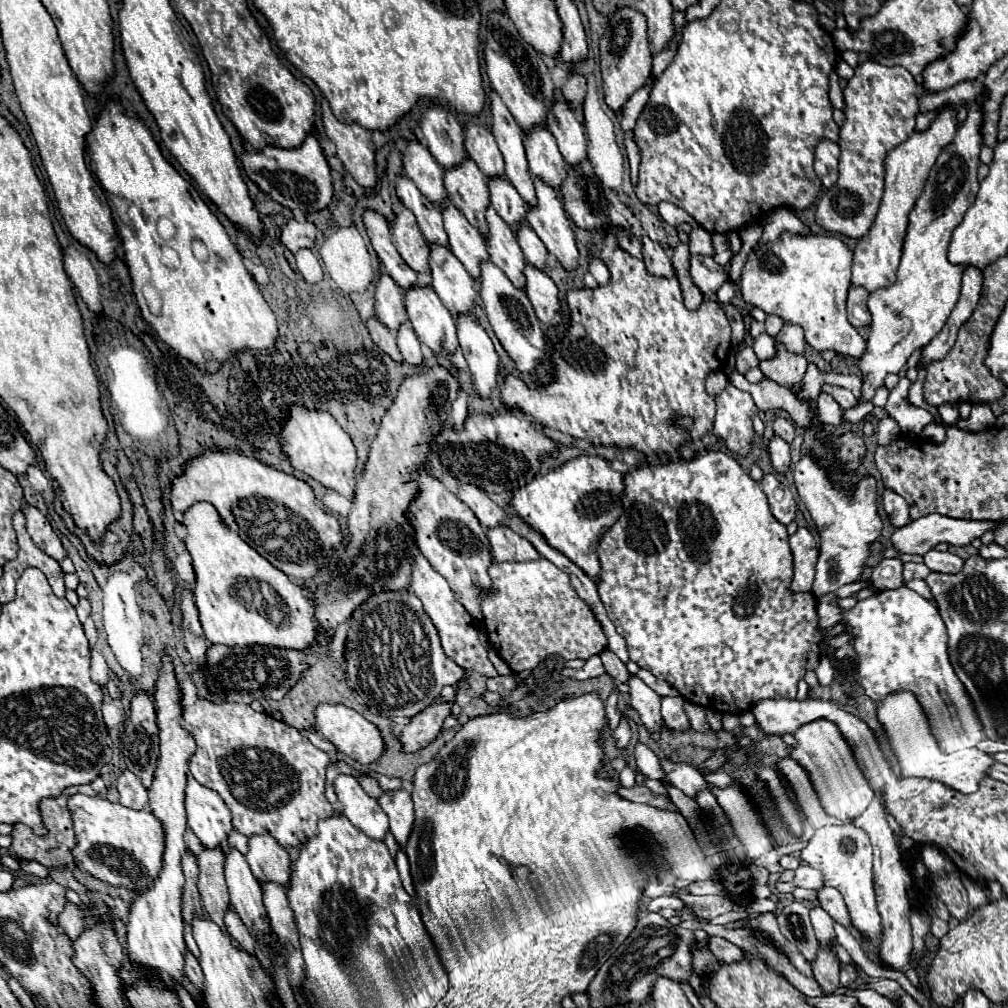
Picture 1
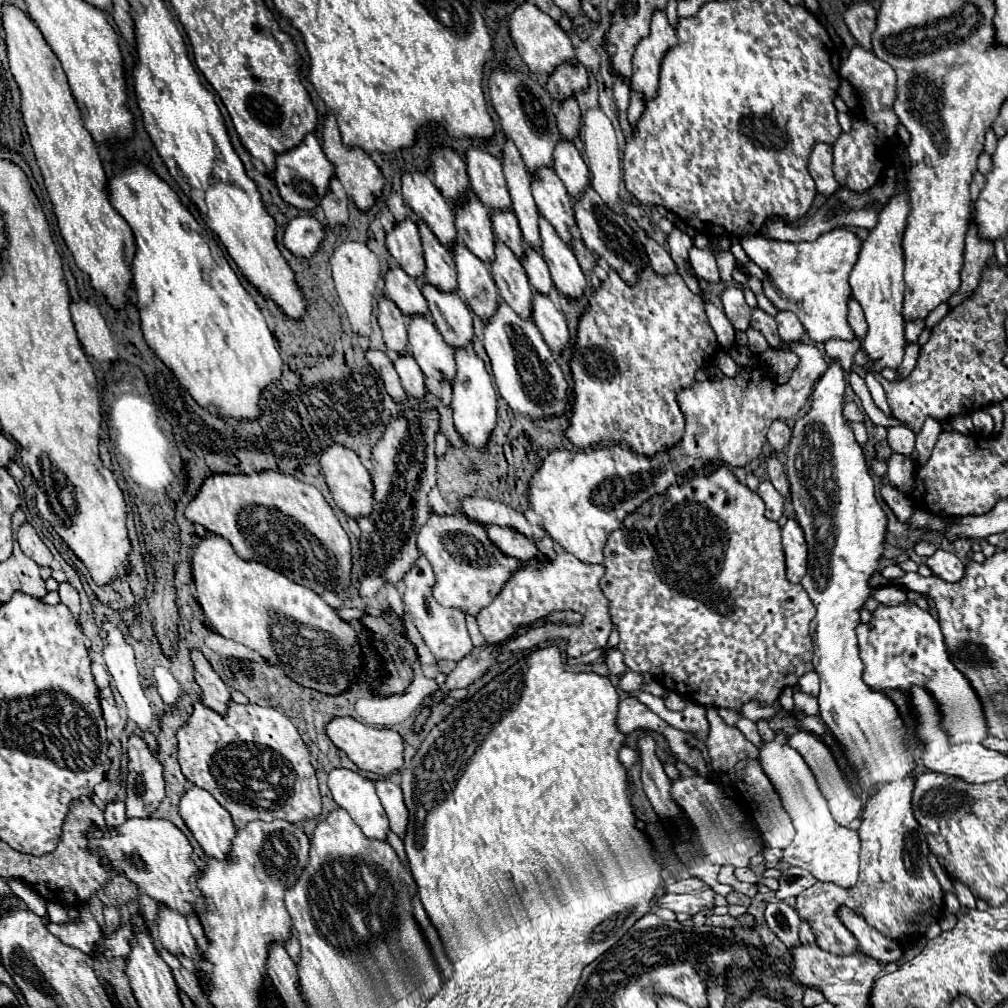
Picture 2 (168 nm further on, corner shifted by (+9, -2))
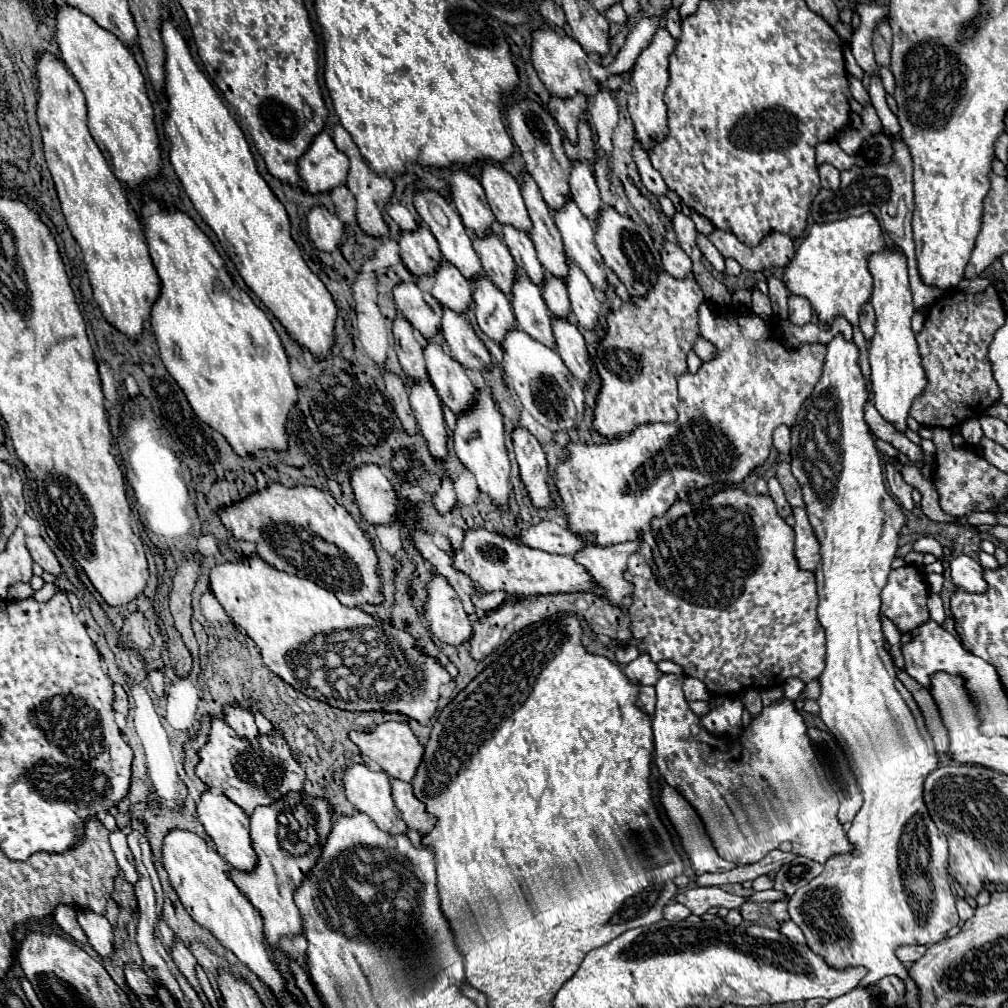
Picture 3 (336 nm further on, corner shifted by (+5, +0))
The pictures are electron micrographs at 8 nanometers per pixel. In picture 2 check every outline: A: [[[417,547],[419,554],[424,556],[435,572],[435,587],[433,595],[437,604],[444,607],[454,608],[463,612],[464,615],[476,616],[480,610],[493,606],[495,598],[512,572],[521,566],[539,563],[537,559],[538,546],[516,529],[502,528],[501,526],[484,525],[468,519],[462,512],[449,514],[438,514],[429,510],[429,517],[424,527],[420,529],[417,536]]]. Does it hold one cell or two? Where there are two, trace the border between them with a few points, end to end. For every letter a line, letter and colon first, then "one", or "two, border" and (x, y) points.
A: two, border (485, 527), (487, 537), (506, 555), (523, 561), (527, 561), (534, 556), (536, 557)

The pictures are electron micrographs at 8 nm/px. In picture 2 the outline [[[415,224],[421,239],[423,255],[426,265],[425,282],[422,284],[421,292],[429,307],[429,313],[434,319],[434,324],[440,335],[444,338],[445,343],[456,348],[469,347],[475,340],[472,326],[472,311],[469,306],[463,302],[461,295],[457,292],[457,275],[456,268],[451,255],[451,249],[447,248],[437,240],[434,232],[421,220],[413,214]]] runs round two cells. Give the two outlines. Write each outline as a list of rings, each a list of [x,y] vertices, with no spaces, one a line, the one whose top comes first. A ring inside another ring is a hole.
[[[413,214],[415,224],[421,239],[423,255],[426,265],[425,280],[437,288],[447,292],[457,291],[456,268],[451,255],[451,249],[437,240],[434,232]]]
[[[428,281],[422,284],[421,292],[445,343],[455,349],[471,346],[475,340],[472,311],[459,292],[441,290]]]

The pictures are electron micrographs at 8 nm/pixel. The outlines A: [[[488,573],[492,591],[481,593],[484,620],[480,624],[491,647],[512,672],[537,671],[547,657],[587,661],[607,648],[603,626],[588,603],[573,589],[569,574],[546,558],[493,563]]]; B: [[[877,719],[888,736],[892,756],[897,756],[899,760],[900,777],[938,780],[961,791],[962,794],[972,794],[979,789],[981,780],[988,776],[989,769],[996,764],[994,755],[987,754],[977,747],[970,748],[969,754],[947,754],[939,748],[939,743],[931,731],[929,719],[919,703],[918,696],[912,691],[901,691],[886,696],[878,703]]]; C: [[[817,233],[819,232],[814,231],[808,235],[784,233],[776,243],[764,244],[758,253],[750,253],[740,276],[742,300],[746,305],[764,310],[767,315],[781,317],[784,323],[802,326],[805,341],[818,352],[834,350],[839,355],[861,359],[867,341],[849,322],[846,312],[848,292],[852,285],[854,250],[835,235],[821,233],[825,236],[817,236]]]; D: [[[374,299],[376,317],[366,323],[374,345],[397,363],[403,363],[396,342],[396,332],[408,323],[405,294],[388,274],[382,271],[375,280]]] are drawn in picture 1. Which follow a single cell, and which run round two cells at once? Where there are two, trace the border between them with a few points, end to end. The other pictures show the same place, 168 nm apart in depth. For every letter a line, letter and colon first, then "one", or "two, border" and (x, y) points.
A: one
B: one
C: one
D: two, border (376, 316), (385, 326), (395, 335)

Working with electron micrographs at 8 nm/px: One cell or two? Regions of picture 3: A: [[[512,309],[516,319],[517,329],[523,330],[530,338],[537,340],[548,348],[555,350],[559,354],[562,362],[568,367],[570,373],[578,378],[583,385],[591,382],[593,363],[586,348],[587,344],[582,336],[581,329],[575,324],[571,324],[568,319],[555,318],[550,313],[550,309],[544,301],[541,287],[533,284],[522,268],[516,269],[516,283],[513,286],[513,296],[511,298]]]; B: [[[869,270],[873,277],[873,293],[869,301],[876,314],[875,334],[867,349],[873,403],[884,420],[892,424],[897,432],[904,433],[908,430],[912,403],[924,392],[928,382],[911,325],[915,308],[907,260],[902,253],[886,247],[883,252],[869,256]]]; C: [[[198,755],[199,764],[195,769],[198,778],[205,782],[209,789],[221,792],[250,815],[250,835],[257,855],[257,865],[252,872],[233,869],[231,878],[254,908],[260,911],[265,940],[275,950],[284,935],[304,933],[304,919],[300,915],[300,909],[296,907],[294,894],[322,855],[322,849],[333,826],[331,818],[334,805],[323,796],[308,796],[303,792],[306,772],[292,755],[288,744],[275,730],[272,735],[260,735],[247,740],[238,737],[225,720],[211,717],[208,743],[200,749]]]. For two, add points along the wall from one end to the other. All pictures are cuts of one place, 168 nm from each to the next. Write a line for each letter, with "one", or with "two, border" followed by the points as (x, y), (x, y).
A: two, border (553, 317), (551, 326), (556, 345), (555, 349)
B: one
C: two, border (302, 790), (299, 789), (286, 793), (270, 804), (259, 805), (250, 815)

